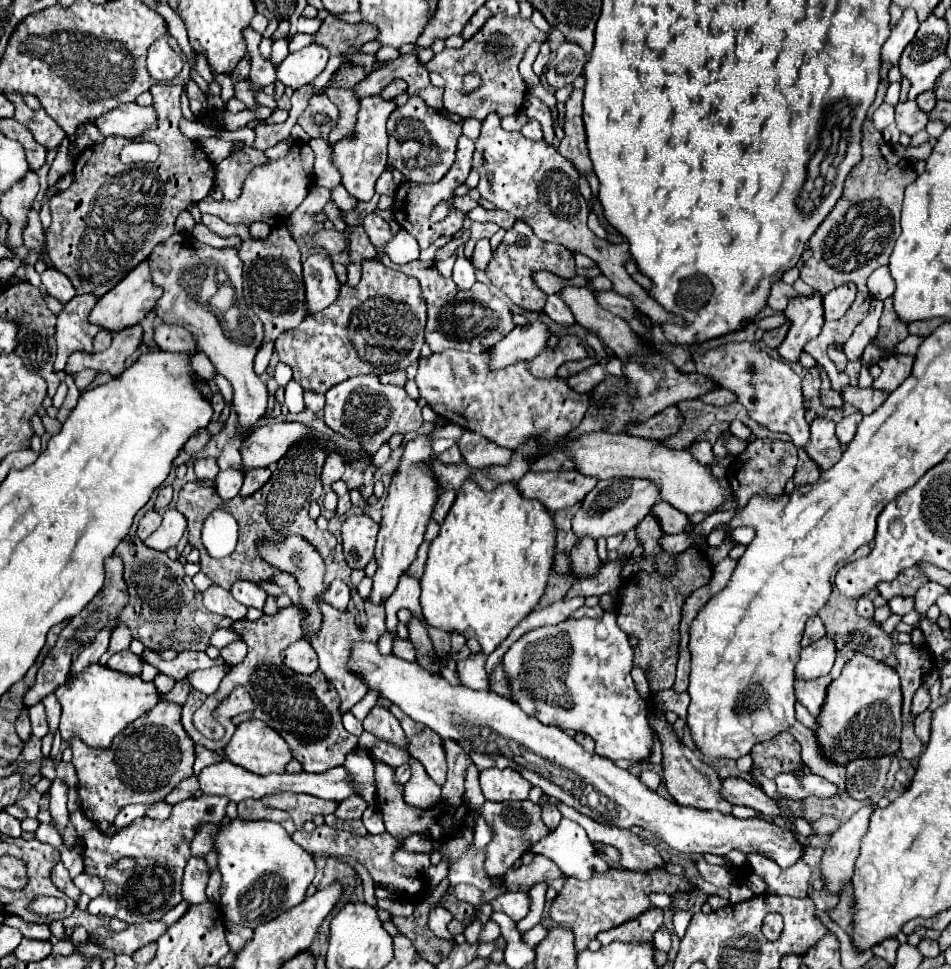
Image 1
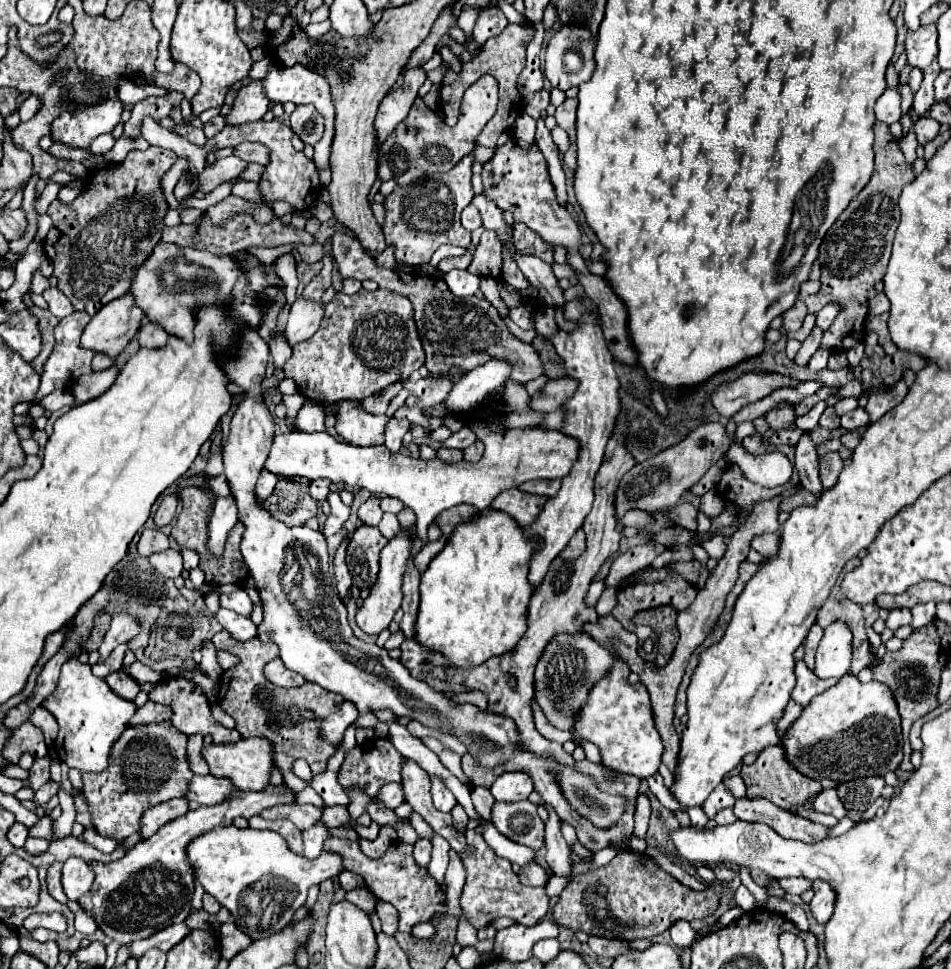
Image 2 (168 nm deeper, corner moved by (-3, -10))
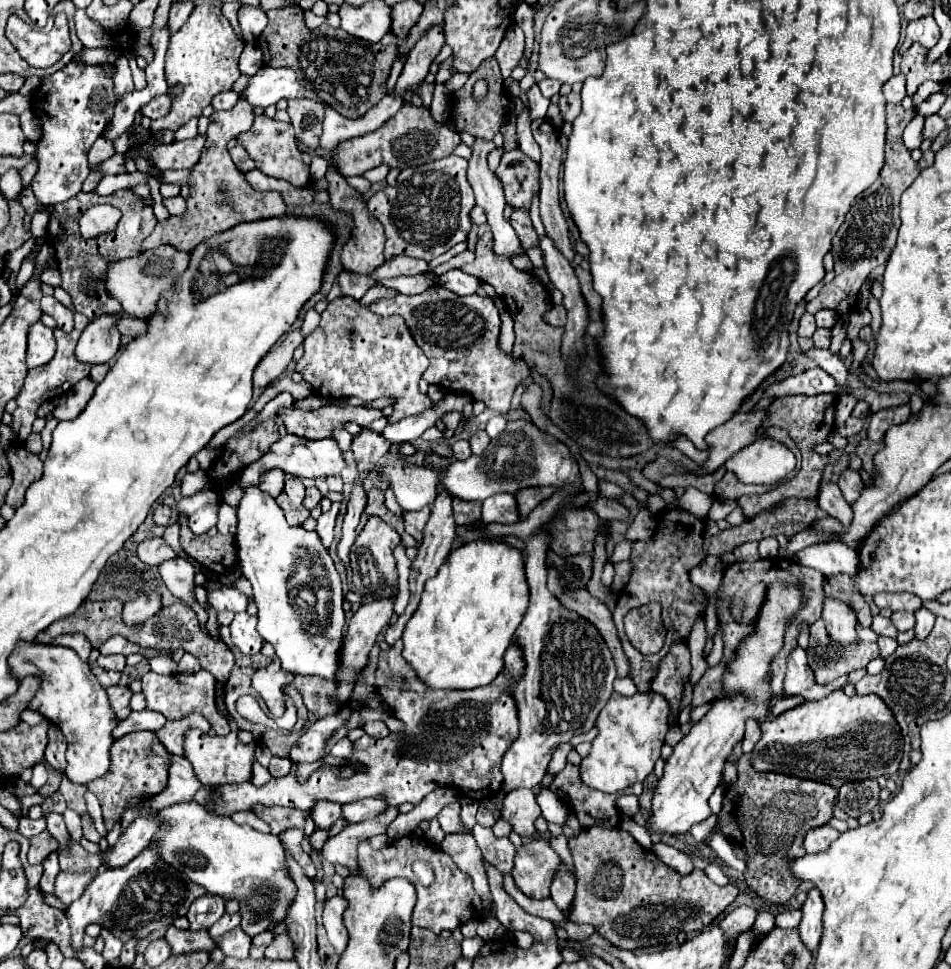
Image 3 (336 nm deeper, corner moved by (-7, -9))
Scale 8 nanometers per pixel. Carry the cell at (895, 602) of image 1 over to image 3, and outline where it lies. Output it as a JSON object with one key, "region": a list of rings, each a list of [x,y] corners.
{"region":[[[894,611],[894,613],[892,613],[892,623],[896,625],[896,629],[898,629],[898,631],[908,631],[908,629],[914,629],[914,613]]]}

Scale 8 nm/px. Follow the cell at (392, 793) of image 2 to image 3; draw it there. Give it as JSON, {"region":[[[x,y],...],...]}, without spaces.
{"region":[[[362,799],[362,801],[354,801],[342,807],[342,819],[346,823],[360,823],[364,819],[372,819],[378,813],[382,813],[388,805],[384,805],[382,799]]]}

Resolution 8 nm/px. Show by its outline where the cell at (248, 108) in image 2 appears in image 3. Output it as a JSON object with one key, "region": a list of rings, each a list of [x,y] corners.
{"region":[[[240,99],[230,111],[212,113],[210,125],[206,131],[206,145],[202,149],[202,157],[198,165],[192,169],[190,179],[188,179],[190,195],[186,199],[186,211],[180,217],[170,215],[166,221],[158,221],[154,227],[154,233],[150,233],[150,237],[146,237],[146,241],[142,243],[142,251],[154,249],[160,245],[172,245],[178,251],[192,251],[206,237],[226,231],[242,221],[254,221],[254,219],[264,219],[264,217],[286,213],[282,195],[278,191],[252,189],[246,177],[234,167],[230,153],[226,149],[226,143],[238,137],[240,133],[248,131],[252,123],[254,123],[252,105],[248,105],[244,99]]]}

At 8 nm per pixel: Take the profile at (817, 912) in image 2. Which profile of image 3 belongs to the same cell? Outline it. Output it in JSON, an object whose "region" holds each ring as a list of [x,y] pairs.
{"region":[[[818,889],[808,891],[808,899],[802,905],[802,921],[798,925],[798,933],[802,937],[802,943],[810,949],[816,951],[822,935],[822,913],[824,913],[824,901]]]}

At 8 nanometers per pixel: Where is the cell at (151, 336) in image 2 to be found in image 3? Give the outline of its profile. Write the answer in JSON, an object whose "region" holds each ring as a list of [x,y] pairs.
{"region":[[[120,315],[118,321],[116,321],[116,329],[120,329],[120,335],[124,339],[134,339],[134,337],[146,333],[146,321],[134,319],[134,317],[128,317],[128,315]]]}

